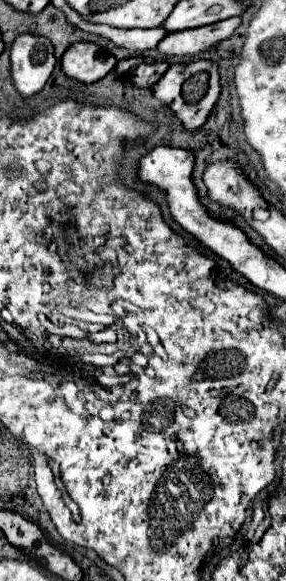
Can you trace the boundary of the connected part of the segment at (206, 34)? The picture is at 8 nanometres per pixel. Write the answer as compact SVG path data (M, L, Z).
M236 16L236 18L216 22L212 26L200 26L196 30L170 32L158 44L156 50L164 56L194 56L226 40L238 28L238 24L240 24L240 18Z

